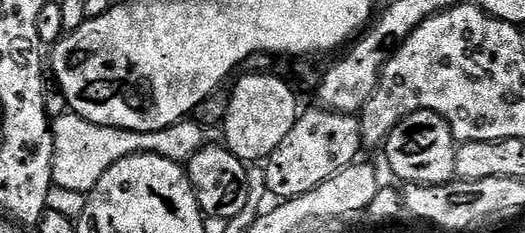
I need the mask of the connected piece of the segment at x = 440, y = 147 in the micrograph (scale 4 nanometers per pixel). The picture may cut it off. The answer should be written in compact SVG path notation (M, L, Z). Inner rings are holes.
M419 110L413 114L407 114L388 137L382 143L382 151L388 157L388 166L396 178L401 178L401 183L415 184L417 186L439 186L441 182L451 182L456 178L454 172L454 156L458 143L452 129L446 124L442 116L438 116L433 110Z

